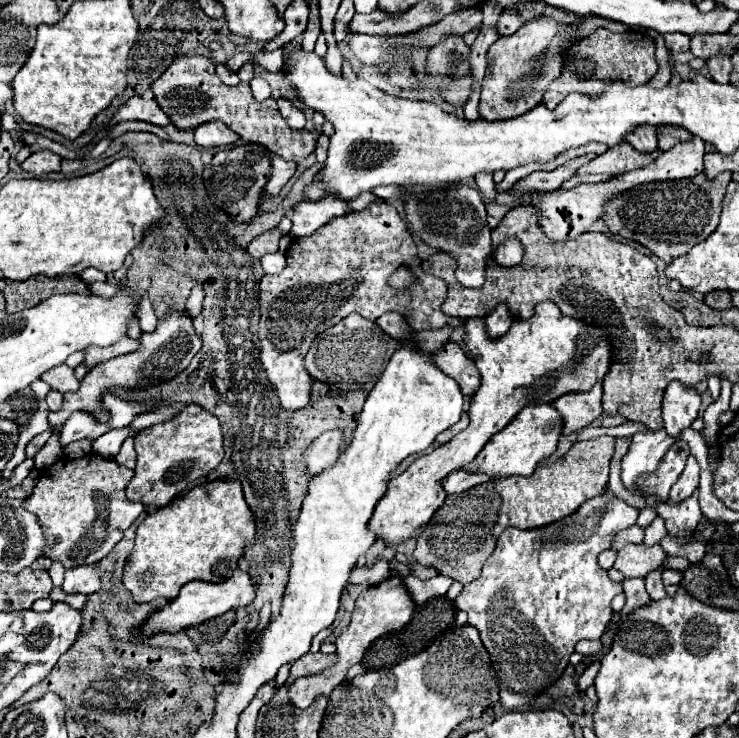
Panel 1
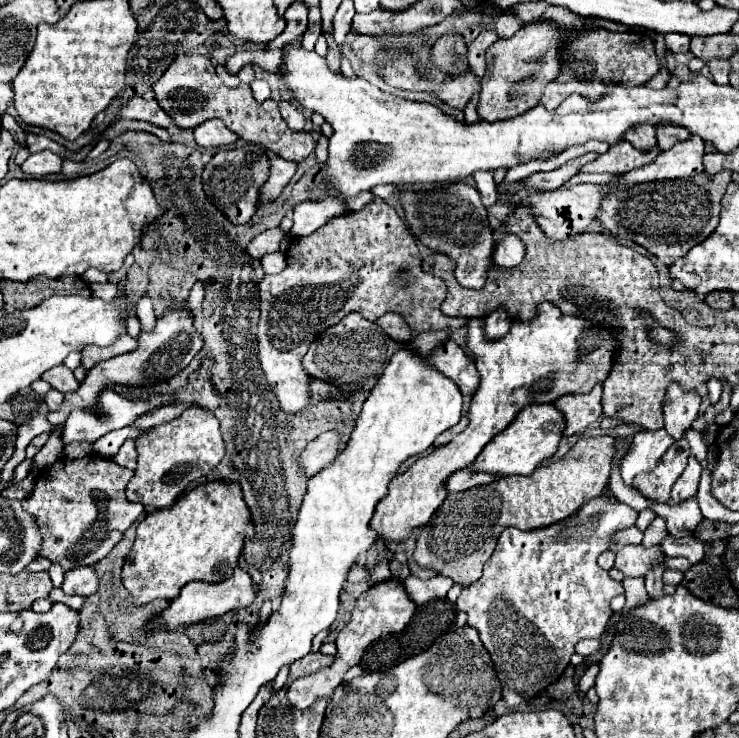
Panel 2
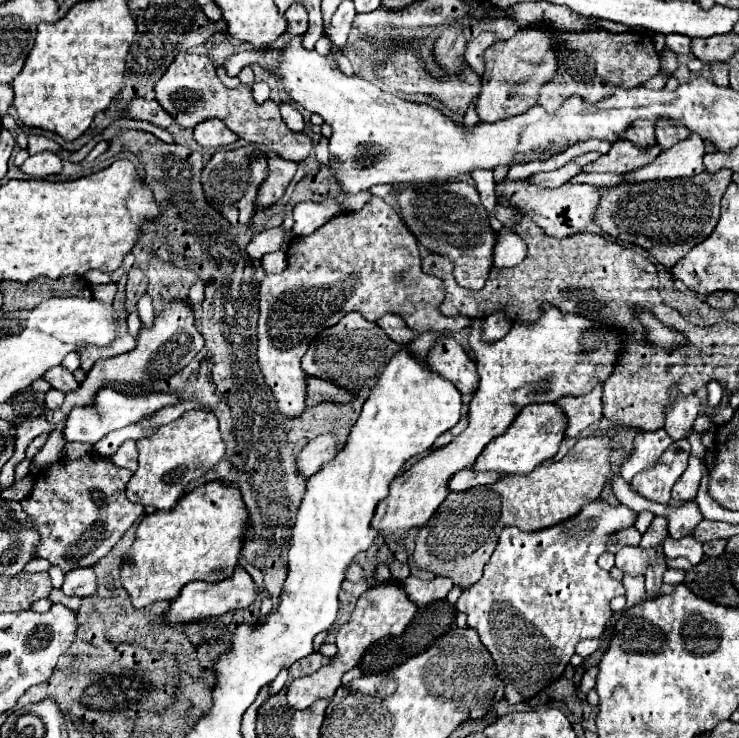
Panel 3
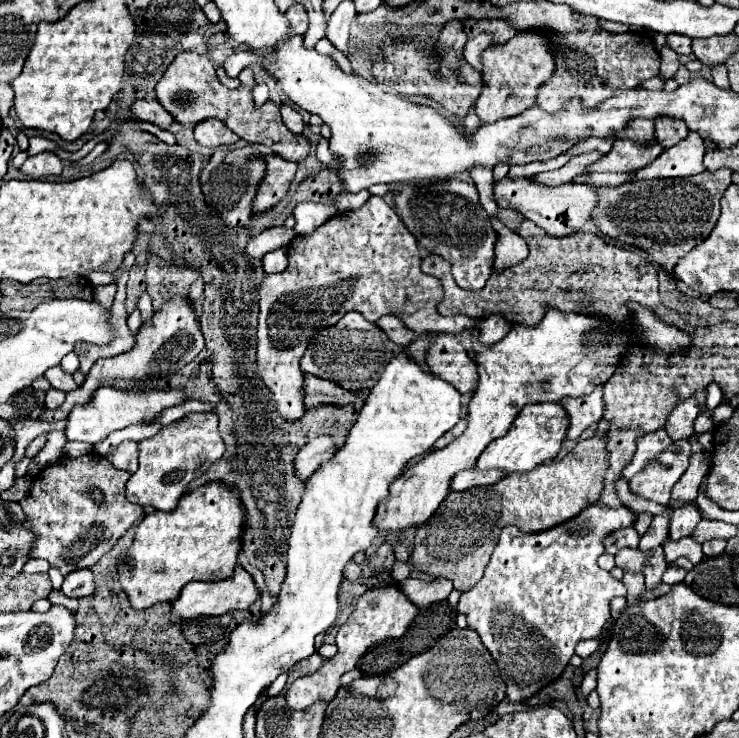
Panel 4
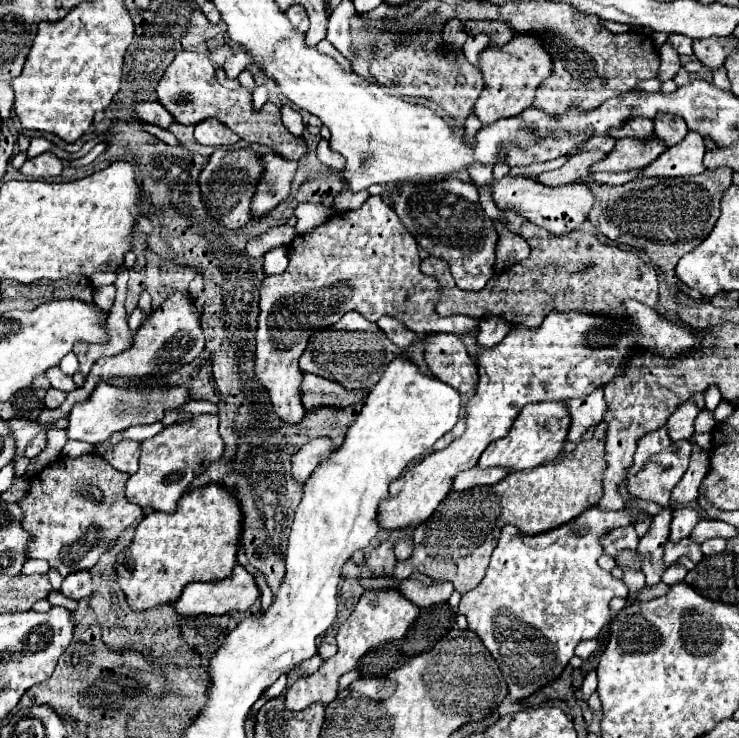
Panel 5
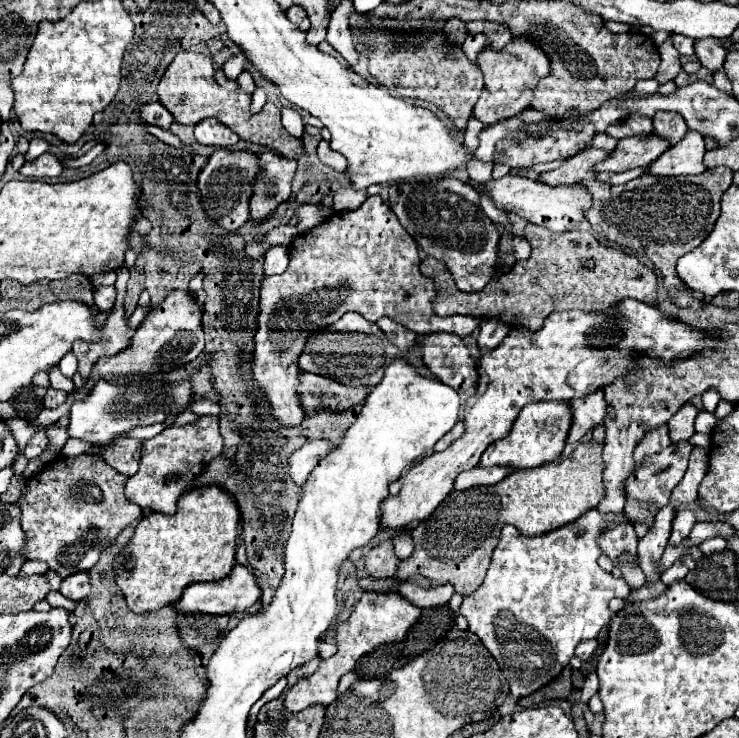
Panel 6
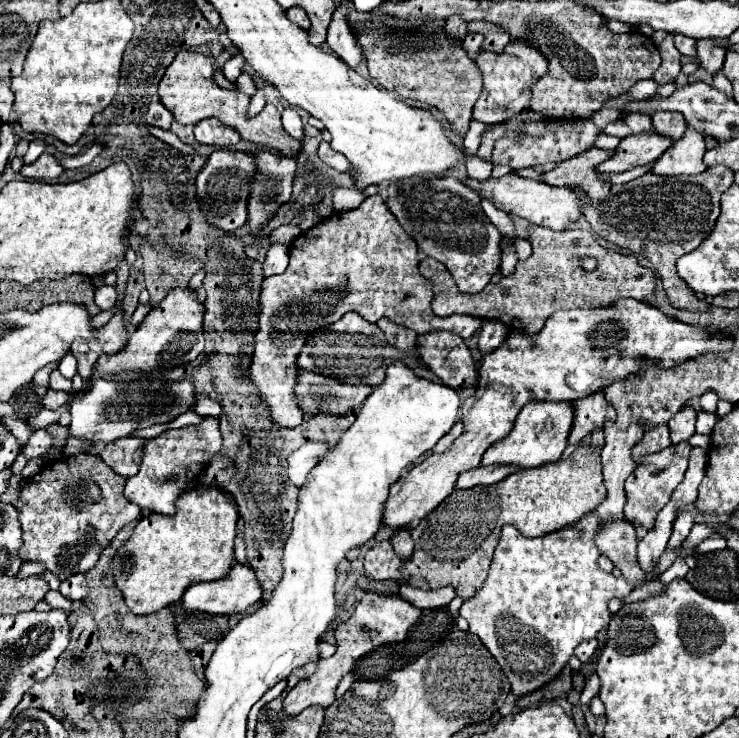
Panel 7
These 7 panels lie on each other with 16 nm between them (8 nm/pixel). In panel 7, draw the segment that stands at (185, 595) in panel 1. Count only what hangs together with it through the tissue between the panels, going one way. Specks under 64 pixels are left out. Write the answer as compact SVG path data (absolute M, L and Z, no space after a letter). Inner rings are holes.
M234 562L238 566L232 566L228 576L214 580L214 582L200 582L192 584L188 592L182 598L182 608L186 610L202 610L208 614L244 614L244 610L252 604L258 604L262 600L262 586L256 578L254 568L244 566L240 562Z

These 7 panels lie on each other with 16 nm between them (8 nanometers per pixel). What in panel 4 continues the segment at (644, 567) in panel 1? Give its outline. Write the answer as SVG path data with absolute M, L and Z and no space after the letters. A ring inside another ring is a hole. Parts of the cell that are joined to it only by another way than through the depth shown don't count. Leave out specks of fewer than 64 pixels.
M638 548L632 550L620 550L616 554L616 566L624 568L624 570L630 570L630 572L642 572L644 568L644 560L646 560L646 554L642 554Z

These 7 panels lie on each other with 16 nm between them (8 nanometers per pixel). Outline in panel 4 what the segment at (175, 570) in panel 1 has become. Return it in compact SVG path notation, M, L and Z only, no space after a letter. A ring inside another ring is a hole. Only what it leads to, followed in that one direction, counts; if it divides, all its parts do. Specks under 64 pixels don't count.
M210 482L178 500L174 512L150 512L136 526L132 546L120 558L120 586L134 610L174 602L188 582L216 582L234 572L244 530L244 508L236 490Z

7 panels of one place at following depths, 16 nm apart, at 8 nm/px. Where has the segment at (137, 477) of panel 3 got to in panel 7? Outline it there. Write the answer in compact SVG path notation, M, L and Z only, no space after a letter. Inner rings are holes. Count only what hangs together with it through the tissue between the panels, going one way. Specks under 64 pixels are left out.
M204 418L198 426L188 426L180 430L168 430L144 446L144 462L140 466L140 472L132 478L128 478L124 486L126 500L134 502L146 512L156 512L164 516L172 516L176 512L174 500L186 490L186 486L200 476L200 472L208 466L210 458L220 452L222 448L222 436L218 430L218 418Z

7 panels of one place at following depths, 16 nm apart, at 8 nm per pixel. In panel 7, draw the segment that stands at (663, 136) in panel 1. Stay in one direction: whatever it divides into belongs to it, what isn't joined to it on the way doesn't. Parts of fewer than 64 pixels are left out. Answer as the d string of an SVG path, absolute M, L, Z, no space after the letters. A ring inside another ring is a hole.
M654 112L652 114L652 122L654 122L654 130L658 134L670 136L674 142L680 138L680 134L684 134L686 124L684 124L684 116L680 116L680 112Z

